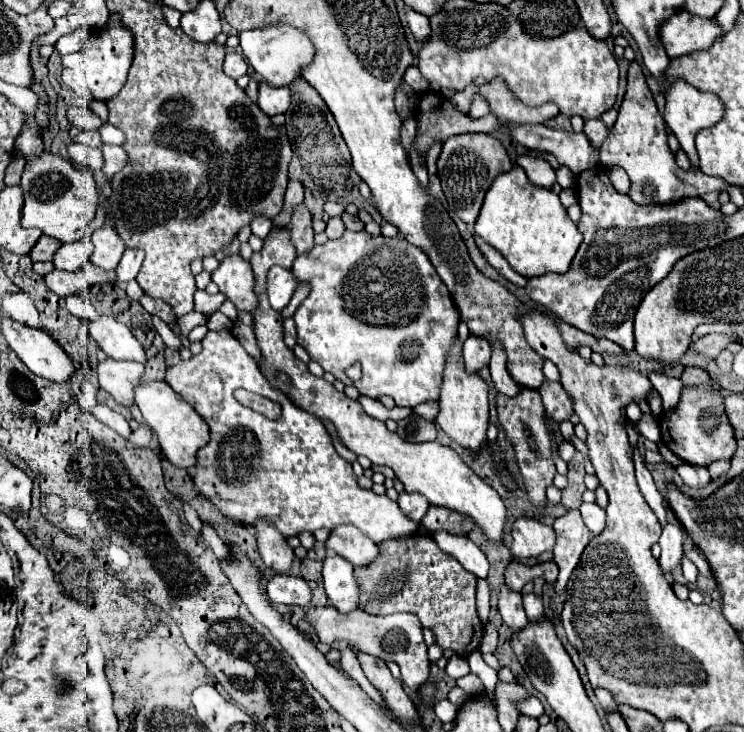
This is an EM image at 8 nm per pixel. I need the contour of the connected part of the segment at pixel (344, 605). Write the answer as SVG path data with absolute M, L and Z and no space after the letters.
M328 555L324 559L324 589L332 607L340 613L350 613L360 607L360 591L352 569L342 557Z

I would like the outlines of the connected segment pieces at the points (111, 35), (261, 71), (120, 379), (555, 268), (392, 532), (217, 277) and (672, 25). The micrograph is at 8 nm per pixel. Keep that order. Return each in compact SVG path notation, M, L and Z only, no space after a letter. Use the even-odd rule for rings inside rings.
M110 17L106 27L102 27L96 37L88 37L88 43L82 51L62 56L62 80L78 96L82 96L81 83L90 89L94 99L108 101L120 93L126 83L126 75L132 63L132 33L118 21L118 17Z
M270 25L264 29L252 29L240 33L240 47L244 51L244 57L260 77L260 81L272 85L272 87L284 87L292 79L300 77L300 69L312 61L312 43L304 33L298 29L292 29L288 25Z
M104 359L96 367L100 387L108 391L120 405L130 407L134 403L134 387L140 383L144 365L136 361Z
M518 165L494 179L486 193L474 231L488 245L500 251L510 267L524 277L566 273L582 243L582 233L568 217L558 195L550 189L532 185L524 169Z
M228 329L208 331L202 339L202 351L198 355L192 355L188 361L180 361L166 369L166 383L184 401L188 401L210 427L210 441L196 455L192 481L196 485L196 491L212 501L212 505L230 521L238 525L256 525L258 521L268 521L286 539L302 531L332 531L340 525L354 525L376 545L388 539L408 537L418 529L414 521L408 521L400 513L396 501L388 499L386 495L376 495L374 491L358 487L352 465L336 453L322 421L316 415L292 405L292 401L288 401L288 397L280 389L274 389L260 373L254 359L244 351L240 341ZM236 389L246 389L280 403L282 417L278 421L270 421L264 415L244 407L234 399Z
M240 255L224 257L220 267L212 273L212 281L218 285L220 293L224 293L226 299L236 305L238 311L252 313L258 307L252 267Z
M678 11L658 29L660 43L670 59L688 55L696 49L708 49L708 45L712 45L712 41L720 35L722 31L714 19L700 21L700 17L692 17L686 11Z

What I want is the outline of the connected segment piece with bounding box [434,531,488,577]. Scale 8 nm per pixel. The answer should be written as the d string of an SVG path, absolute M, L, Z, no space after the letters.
M436 531L434 541L444 553L452 555L462 567L466 567L466 571L474 573L476 577L488 575L488 561L484 553L468 537L456 537L446 531Z

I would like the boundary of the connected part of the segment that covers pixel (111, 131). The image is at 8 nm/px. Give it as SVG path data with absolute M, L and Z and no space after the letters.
M104 123L98 129L98 133L100 133L104 143L114 143L114 145L122 145L124 143L124 133L120 129L116 129L114 125L110 125L110 123Z

